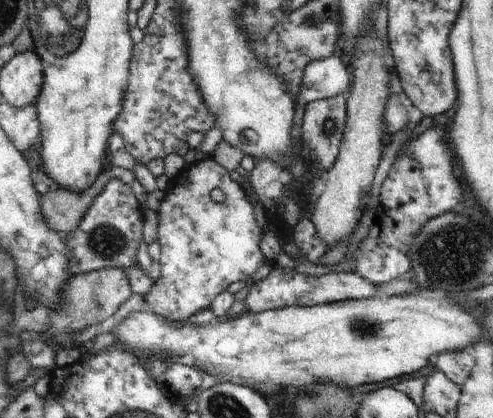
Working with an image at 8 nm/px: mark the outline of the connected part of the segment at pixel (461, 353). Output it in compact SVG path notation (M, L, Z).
M448 350L442 354L436 354L428 360L434 368L440 368L454 384L461 387L472 378L475 360L465 350Z

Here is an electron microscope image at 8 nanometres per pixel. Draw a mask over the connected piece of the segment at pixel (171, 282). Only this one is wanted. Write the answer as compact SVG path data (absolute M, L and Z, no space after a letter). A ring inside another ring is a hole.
M213 156L192 163L177 177L169 179L165 192L166 198L162 200L157 212L161 277L152 283L152 288L145 294L145 306L168 320L186 321L197 312L208 309L216 296L224 292L232 282L249 282L258 272L258 268L266 263L260 250L260 240L265 226L256 223L253 206L246 191L230 177L230 171L222 168ZM215 188L219 188L225 194L225 200L221 203L210 197L210 192Z

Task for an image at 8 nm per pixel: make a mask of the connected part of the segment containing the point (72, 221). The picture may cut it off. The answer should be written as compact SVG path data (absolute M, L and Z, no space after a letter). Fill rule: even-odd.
M108 170L101 171L94 184L80 194L62 188L50 189L40 196L40 210L46 218L48 226L56 232L74 232L84 216L84 212L92 206L93 200L104 190L108 179Z

